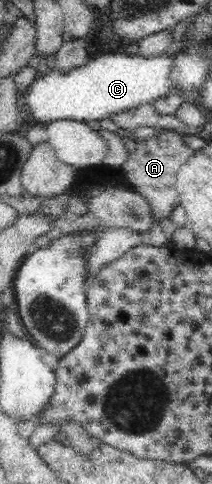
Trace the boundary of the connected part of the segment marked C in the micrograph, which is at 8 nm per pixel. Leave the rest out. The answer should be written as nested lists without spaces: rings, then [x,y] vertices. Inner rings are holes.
[[[121,52],[89,59],[72,71],[51,67],[44,75],[34,77],[25,91],[16,93],[18,117],[26,119],[26,126],[45,125],[63,119],[87,123],[111,119],[113,115],[129,112],[145,103],[154,103],[170,92],[179,92],[171,79],[174,58],[167,53],[146,58]]]

